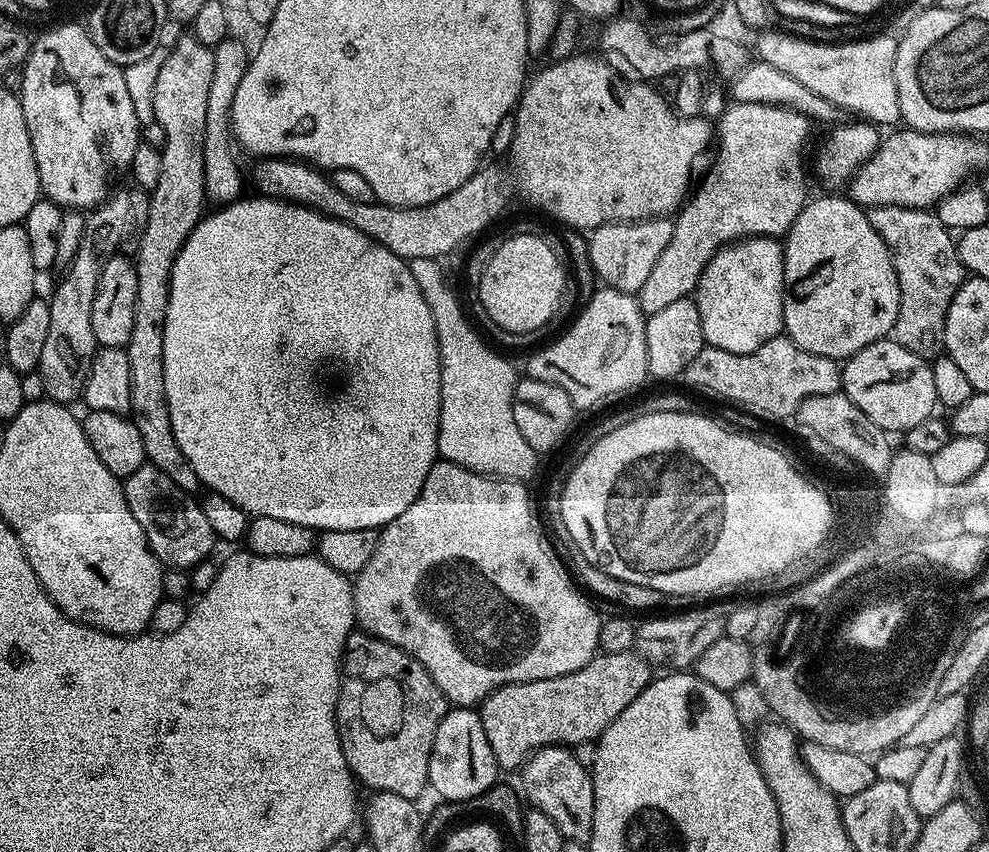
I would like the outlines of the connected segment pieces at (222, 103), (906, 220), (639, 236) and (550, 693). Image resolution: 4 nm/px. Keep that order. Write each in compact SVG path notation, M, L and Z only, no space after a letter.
M227 36L215 47L213 81L210 82L209 97L206 98L206 123L203 131L203 176L205 197L215 205L223 206L242 195L242 176L232 156L231 115L234 95L245 77L250 59L241 41Z
M873 204L867 213L870 226L874 226L882 242L886 242L898 274L900 305L898 318L890 333L891 339L914 354L925 358L935 357L944 346L950 302L966 279L964 267L956 253L953 233L936 217L935 211L927 208Z
M655 216L652 220L623 220L591 229L586 237L597 281L619 292L639 294L662 250L670 246L672 225L673 221L669 217Z
M635 651L622 654L605 652L598 654L582 670L574 670L574 674L566 674L558 678L542 678L534 682L518 682L507 684L494 690L483 704L479 705L482 730L486 730L486 742L490 742L490 750L494 750L494 758L501 769L519 769L529 754L548 745L575 746L587 740L599 741L610 722L618 718L649 687L652 680L653 665L637 655Z

